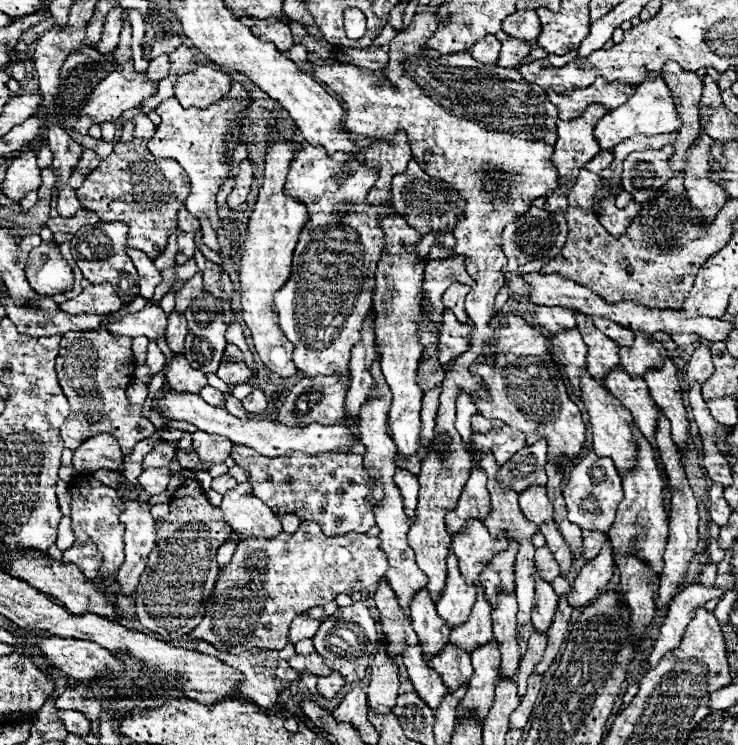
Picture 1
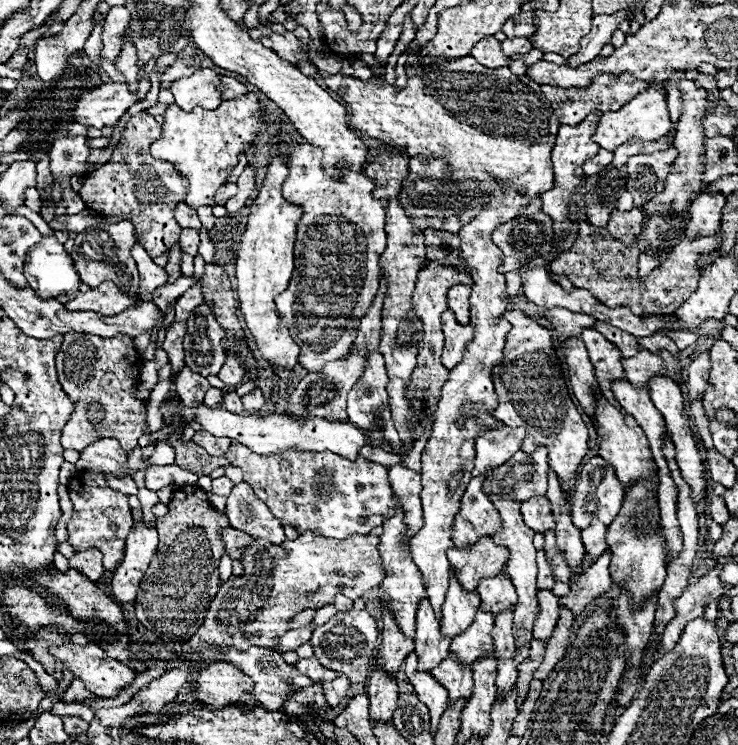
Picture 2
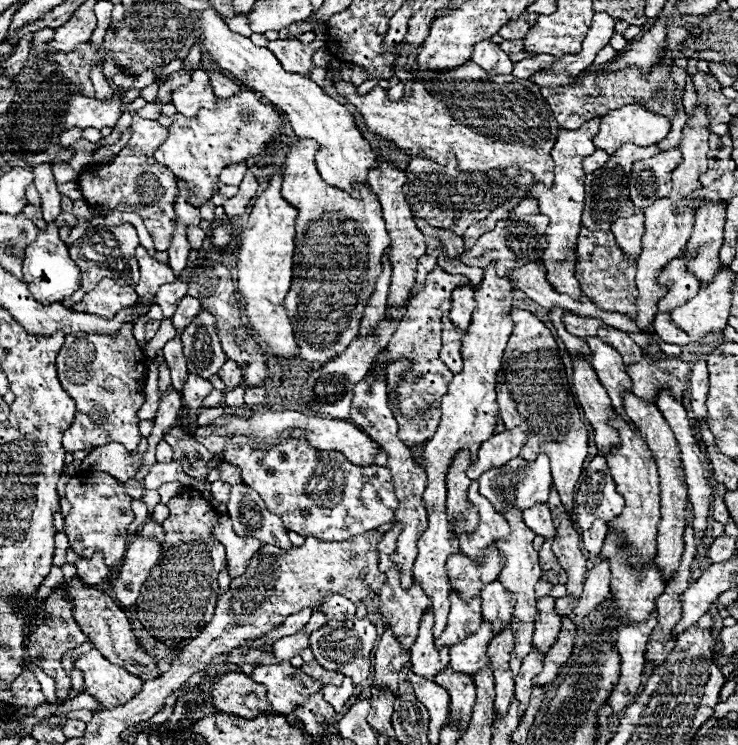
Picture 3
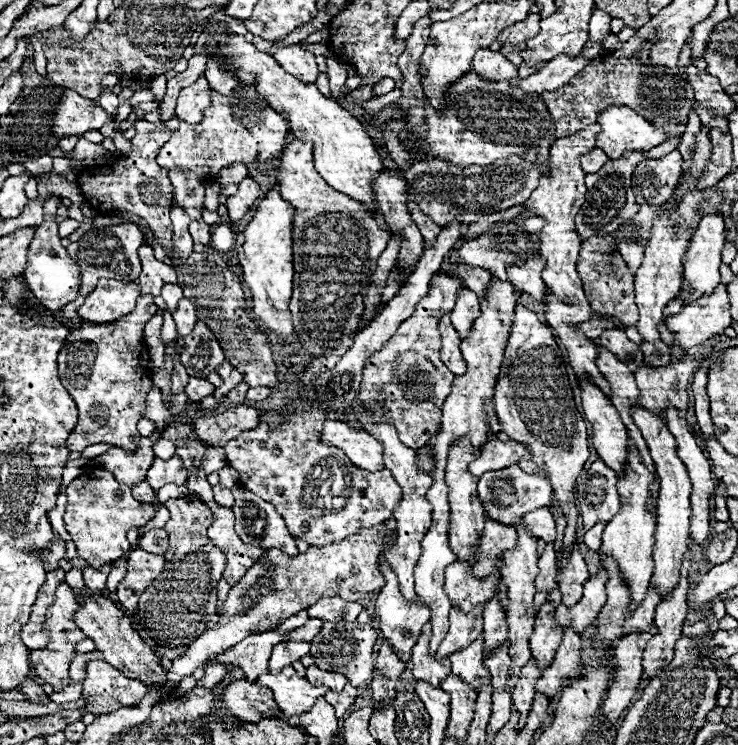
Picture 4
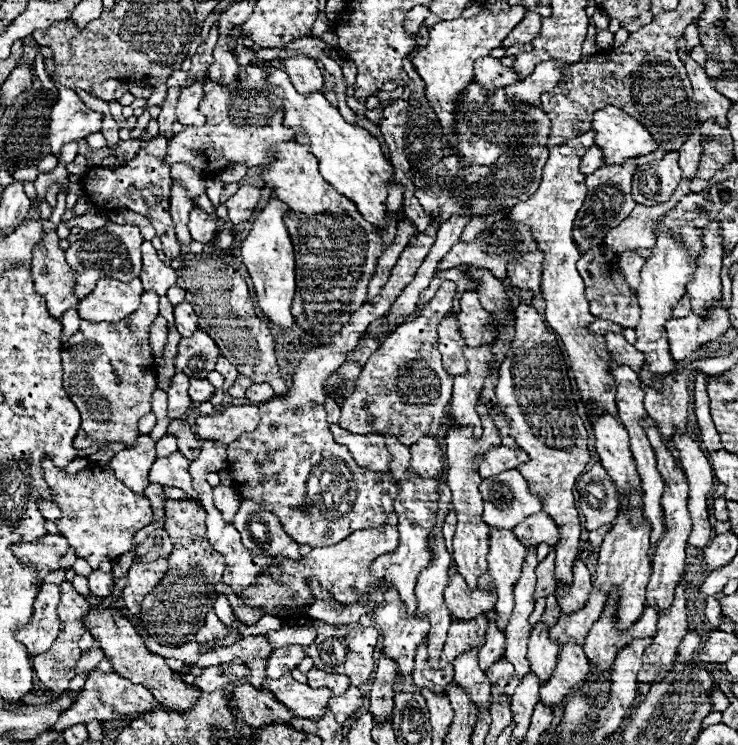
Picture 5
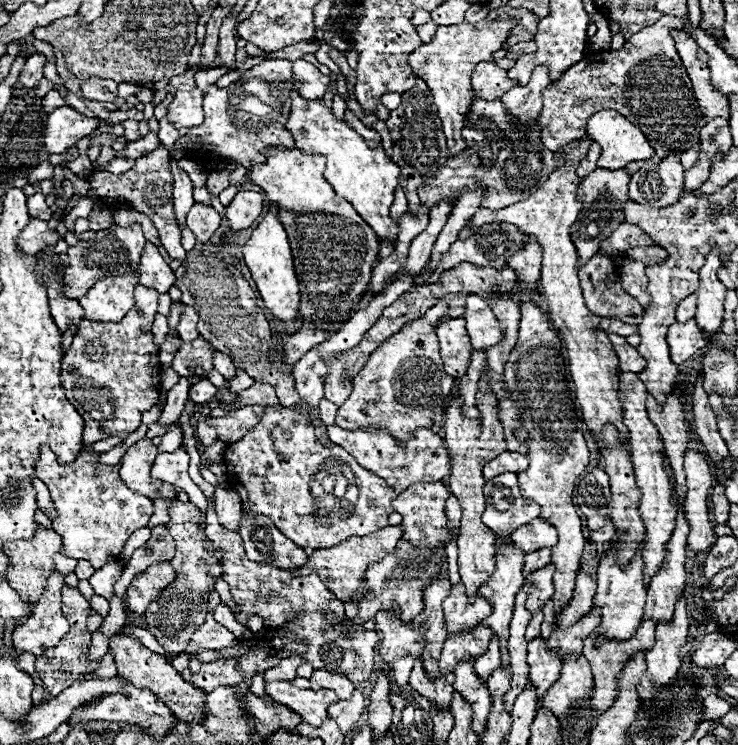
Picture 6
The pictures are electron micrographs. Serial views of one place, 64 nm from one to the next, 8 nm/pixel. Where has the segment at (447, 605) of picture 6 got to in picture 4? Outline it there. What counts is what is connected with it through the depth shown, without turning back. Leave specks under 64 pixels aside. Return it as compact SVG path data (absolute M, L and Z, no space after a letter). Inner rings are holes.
M456 560L446 568L446 592L452 606L468 612L476 608L476 604L486 606L498 588L498 576L492 574L486 580L478 580L470 574L468 564Z

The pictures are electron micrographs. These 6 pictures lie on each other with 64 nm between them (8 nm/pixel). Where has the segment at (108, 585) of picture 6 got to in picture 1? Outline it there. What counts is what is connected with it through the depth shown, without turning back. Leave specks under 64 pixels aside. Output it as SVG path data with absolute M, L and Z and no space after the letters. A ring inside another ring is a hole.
M74 544L70 550L64 552L64 562L76 564L90 580L96 578L100 572L100 552L96 552L94 544L86 544L86 546Z

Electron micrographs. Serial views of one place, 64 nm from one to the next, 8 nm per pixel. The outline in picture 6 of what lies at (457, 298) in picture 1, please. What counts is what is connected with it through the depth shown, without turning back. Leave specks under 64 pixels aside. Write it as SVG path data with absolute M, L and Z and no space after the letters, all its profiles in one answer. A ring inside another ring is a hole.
M480 296L466 298L466 312L462 316L466 320L466 330L470 336L470 344L476 350L486 350L496 346L502 340L502 330L498 318L492 308Z

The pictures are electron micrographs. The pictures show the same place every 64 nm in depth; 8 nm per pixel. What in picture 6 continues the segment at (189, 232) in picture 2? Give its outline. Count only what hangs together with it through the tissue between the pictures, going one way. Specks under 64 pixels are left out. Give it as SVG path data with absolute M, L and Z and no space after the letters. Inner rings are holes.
M196 202L192 206L192 210L186 216L186 226L196 234L198 242L208 242L212 238L212 234L216 232L216 228L220 226L220 214L214 210L214 206L208 204L200 204Z

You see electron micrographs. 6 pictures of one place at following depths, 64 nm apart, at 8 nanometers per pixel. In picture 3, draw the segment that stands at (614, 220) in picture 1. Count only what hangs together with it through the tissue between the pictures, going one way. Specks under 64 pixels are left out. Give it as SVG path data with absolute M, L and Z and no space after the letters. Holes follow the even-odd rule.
M634 214L630 218L618 218L612 224L612 234L616 236L616 242L620 244L624 256L628 256L628 260L636 262L640 258L642 236L644 236L644 218L642 218L642 214Z

